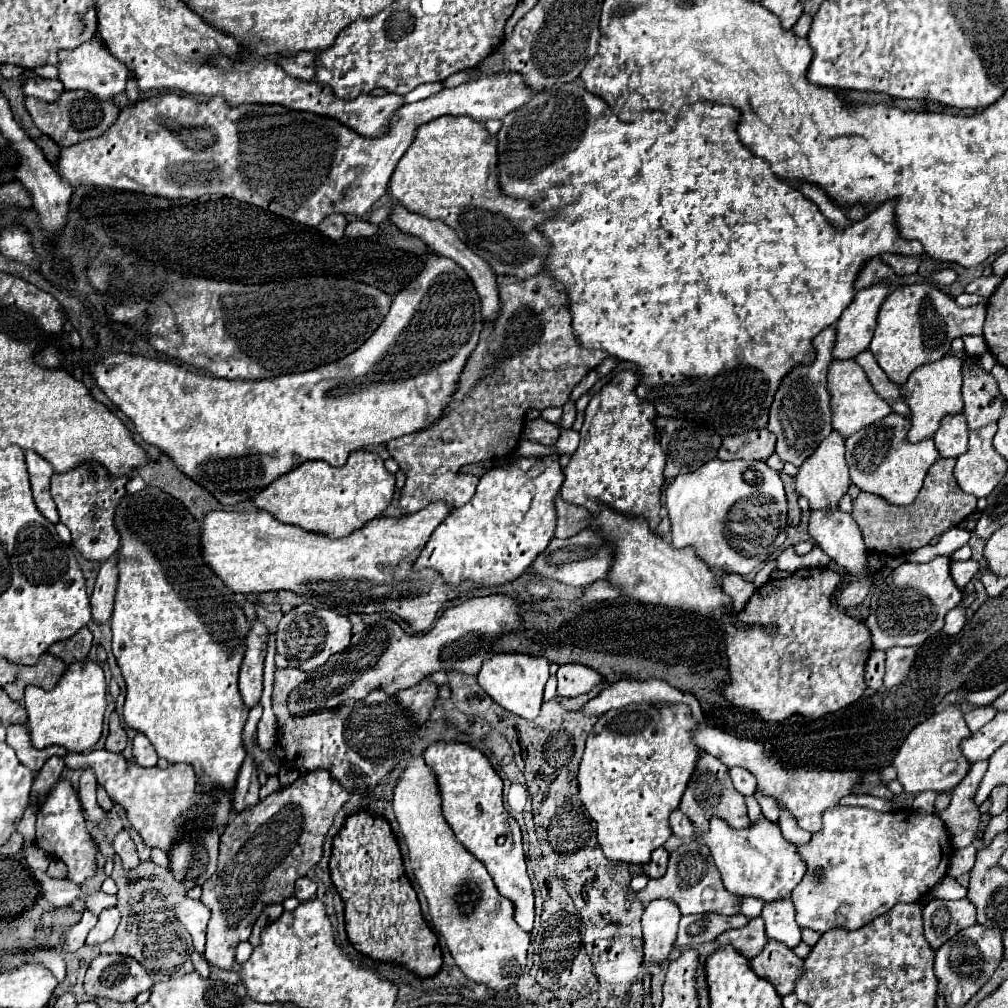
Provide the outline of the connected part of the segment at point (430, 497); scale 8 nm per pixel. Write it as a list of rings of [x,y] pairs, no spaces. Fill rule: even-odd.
[[[543,273],[521,281],[511,275],[497,275],[497,287],[503,299],[503,313],[493,325],[485,323],[479,345],[469,357],[465,365],[467,369],[461,373],[459,391],[453,395],[447,415],[425,431],[397,437],[387,443],[391,457],[407,473],[407,483],[399,499],[405,515],[419,511],[433,501],[447,501],[453,507],[471,501],[475,493],[475,475],[463,475],[461,469],[483,459],[509,457],[517,449],[527,409],[563,407],[571,397],[573,387],[607,357],[605,351],[587,351],[585,347],[579,347],[579,339],[575,339],[571,327],[571,313],[567,311],[567,295],[563,295],[563,291],[559,291],[559,287],[555,287]]]

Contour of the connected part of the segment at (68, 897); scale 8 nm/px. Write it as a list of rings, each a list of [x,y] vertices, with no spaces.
[[[35,871],[35,879],[41,887],[41,895],[53,905],[53,907],[67,907],[71,905],[77,897],[81,897],[81,887],[75,885],[69,879],[53,879],[47,873]]]

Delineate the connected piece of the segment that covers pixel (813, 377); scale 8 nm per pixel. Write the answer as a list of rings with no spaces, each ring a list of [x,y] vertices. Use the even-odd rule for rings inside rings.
[[[835,327],[823,329],[815,341],[817,357],[811,365],[799,365],[795,367],[781,383],[775,401],[769,411],[769,425],[777,435],[777,449],[775,453],[783,463],[793,463],[795,467],[801,467],[807,457],[815,453],[819,443],[833,431],[831,427],[831,393],[827,391],[827,367],[833,361],[831,351],[835,345]]]

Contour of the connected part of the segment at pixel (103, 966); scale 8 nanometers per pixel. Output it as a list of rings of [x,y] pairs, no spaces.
[[[99,955],[85,975],[85,993],[113,1001],[131,1001],[149,987],[151,975],[125,955]]]

